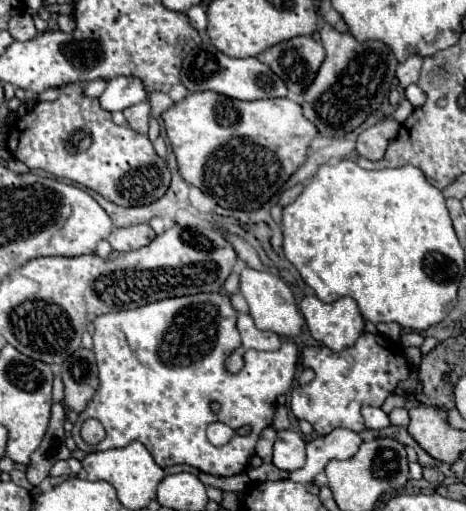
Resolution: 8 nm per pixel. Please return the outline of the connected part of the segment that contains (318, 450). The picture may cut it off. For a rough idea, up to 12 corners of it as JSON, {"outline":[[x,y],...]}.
{"outline":[[337,428],[307,444],[307,462],[289,474],[311,484],[329,460],[351,458],[357,432]]}

